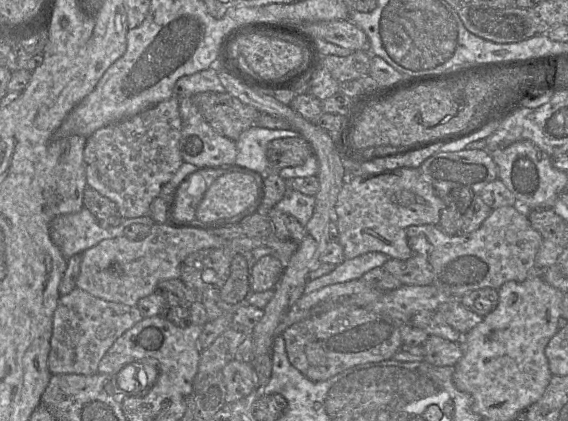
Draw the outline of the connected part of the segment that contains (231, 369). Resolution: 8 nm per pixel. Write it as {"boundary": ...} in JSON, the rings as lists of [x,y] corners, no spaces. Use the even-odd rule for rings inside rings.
{"boundary":[[[232,359],[221,370],[226,387],[226,403],[248,396],[256,384],[256,373],[252,364]]]}

